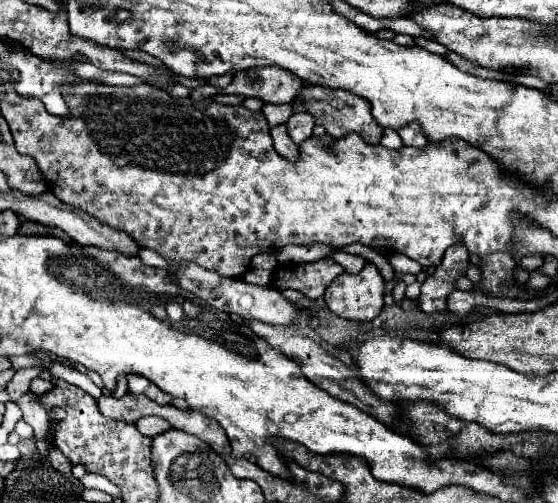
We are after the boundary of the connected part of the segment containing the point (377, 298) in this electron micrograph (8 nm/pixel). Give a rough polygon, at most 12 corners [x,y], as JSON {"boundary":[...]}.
{"boundary":[[372,263],[338,275],[324,301],[338,317],[370,321],[384,279]]}

